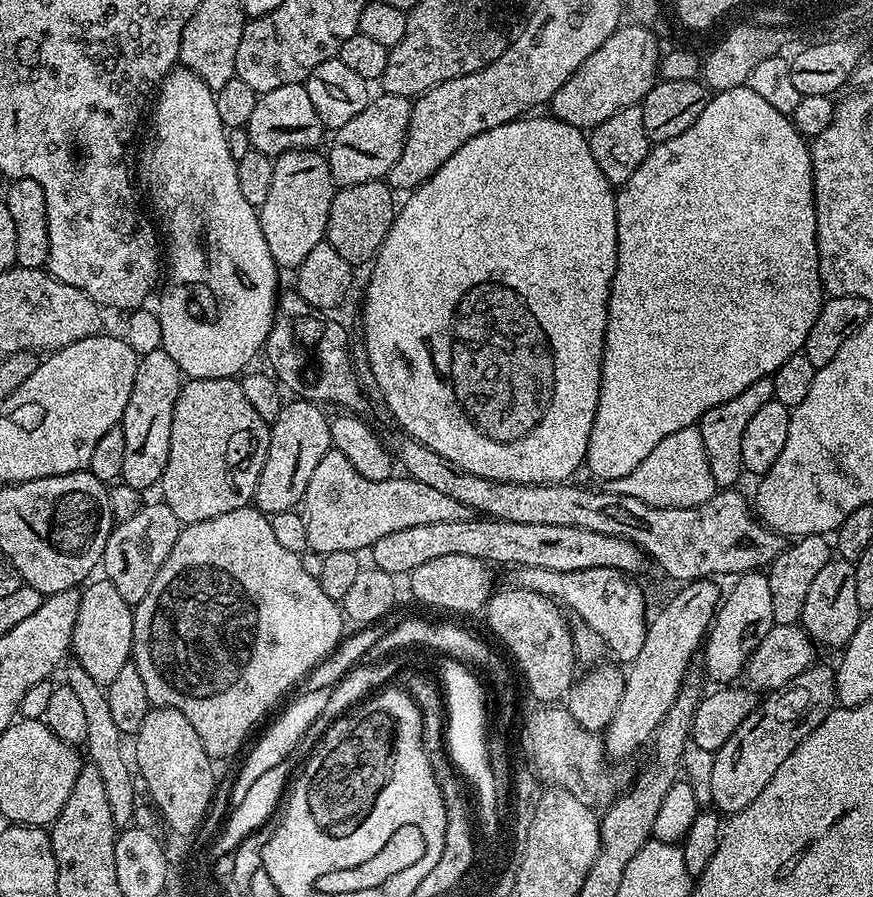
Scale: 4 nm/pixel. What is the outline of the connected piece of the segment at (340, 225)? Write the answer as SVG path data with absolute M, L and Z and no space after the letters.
M367 180L357 184L343 185L333 195L330 202L326 243L334 246L334 250L338 250L338 254L342 254L342 258L346 258L346 262L350 265L359 266L359 264L364 263L364 265L367 265L375 260L376 251L382 246L382 242L386 238L386 234L390 230L398 211L397 201L392 201L392 196L394 196L393 189L389 188L384 180Z

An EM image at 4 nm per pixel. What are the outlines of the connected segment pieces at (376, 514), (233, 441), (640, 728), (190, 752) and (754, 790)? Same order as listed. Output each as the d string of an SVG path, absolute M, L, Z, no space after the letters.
M329 450L318 462L310 486L302 501L302 515L306 522L306 538L313 552L350 551L357 554L371 549L378 538L394 534L394 530L410 530L410 526L430 526L430 522L458 522L471 520L474 513L454 498L441 494L417 480L393 478L370 482L350 466L346 454Z
M236 378L213 380L189 379L181 387L178 402L172 411L170 426L170 458L166 458L166 470L158 485L162 503L170 506L181 525L206 522L218 518L218 514L230 514L230 510L249 507L253 503L270 446L270 424L246 402L242 386Z
M712 578L687 581L681 587L684 589L674 593L668 605L656 617L651 617L646 630L646 642L642 642L638 658L627 665L628 672L626 668L623 673L622 702L618 702L618 710L614 710L614 718L602 736L605 753L613 761L634 755L644 743L645 747L655 737L656 727L662 718L666 718L670 706L674 706L682 678L697 659L708 629L716 619L716 609L722 599L722 588L720 592L716 584L719 583Z
M149 707L142 726L136 732L134 743L134 768L152 795L151 803L164 809L164 815L173 828L192 828L199 820L204 804L213 807L218 776L212 773L214 761L206 754L206 746L202 746L202 738L198 738L194 726L186 722L186 714L173 708Z
M818 662L782 688L773 689L766 700L761 699L755 710L741 722L724 746L713 753L708 790L715 806L725 815L741 812L766 788L782 762L828 717L836 704L835 669Z

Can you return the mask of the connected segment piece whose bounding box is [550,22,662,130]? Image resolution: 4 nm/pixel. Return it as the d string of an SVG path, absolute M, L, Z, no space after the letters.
M625 23L616 29L566 82L553 94L551 115L581 130L597 128L606 118L618 114L623 108L635 108L646 98L648 91L658 83L661 42L658 36L642 25Z

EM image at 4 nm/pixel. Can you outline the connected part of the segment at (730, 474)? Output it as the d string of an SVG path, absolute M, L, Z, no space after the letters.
M763 376L758 382L750 382L742 394L734 394L730 402L722 402L706 414L698 422L702 434L702 446L706 446L706 458L710 462L710 474L714 474L714 482L717 489L732 490L737 487L740 476L745 475L744 463L742 462L742 433L746 430L750 418L754 418L755 412L766 402L774 398L774 382L771 376Z

